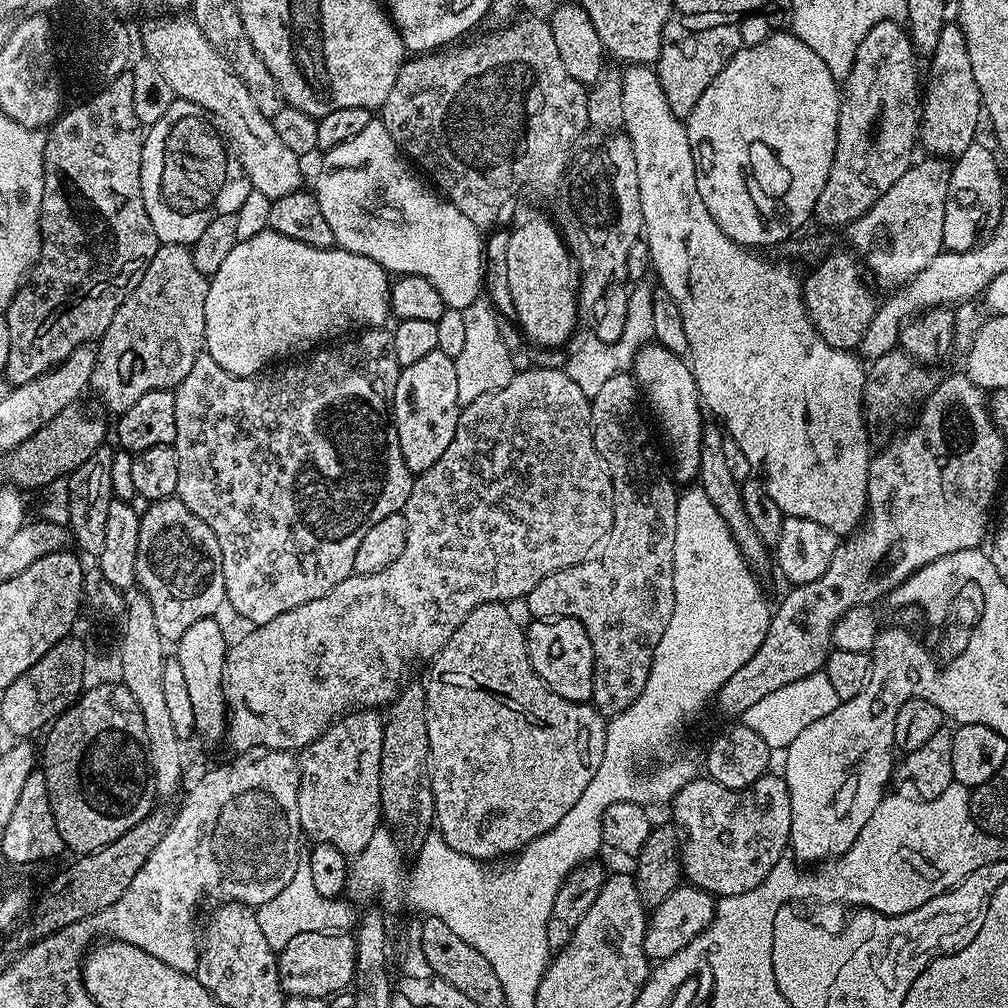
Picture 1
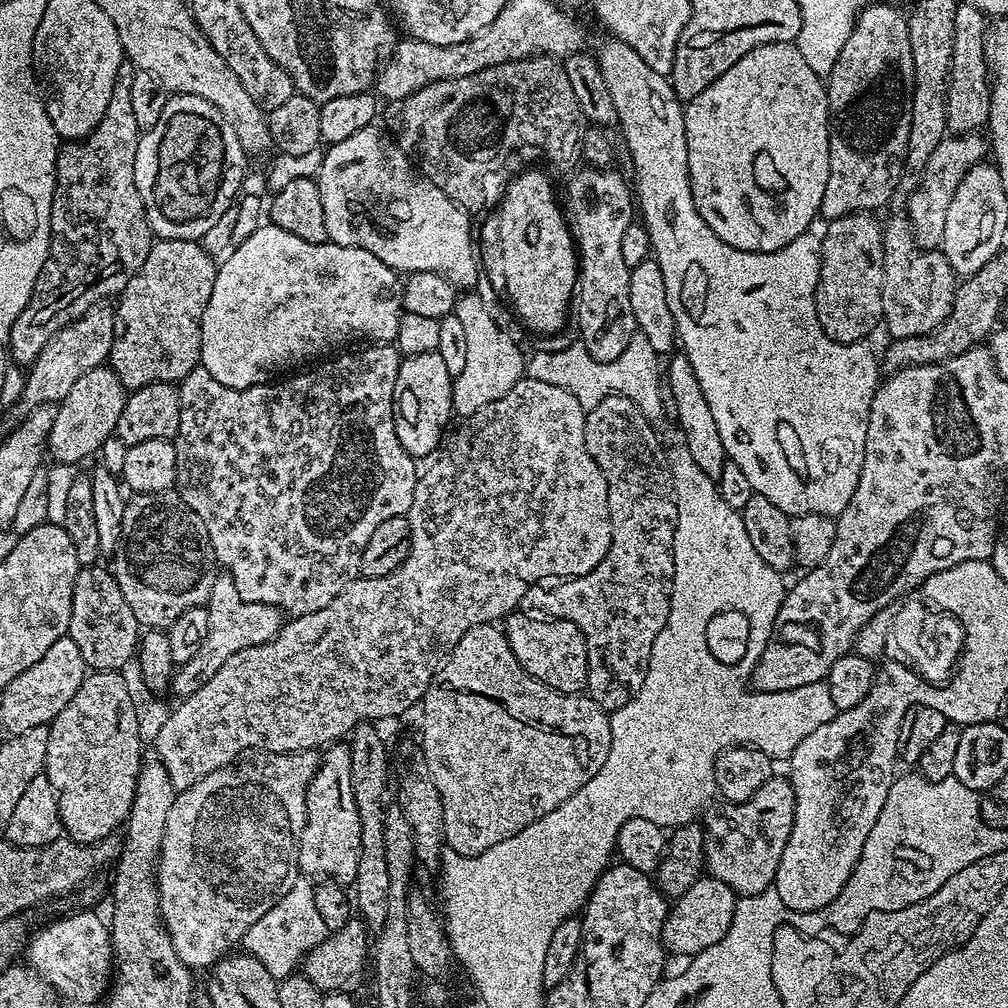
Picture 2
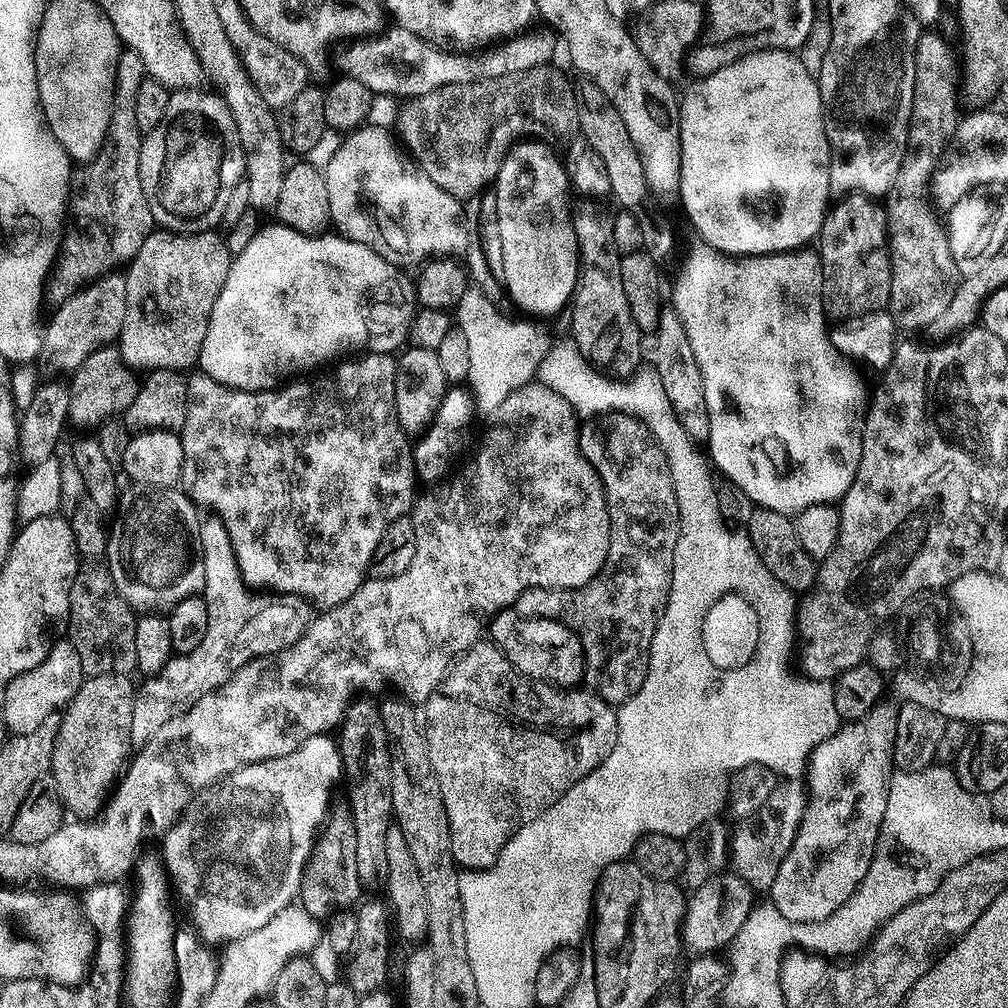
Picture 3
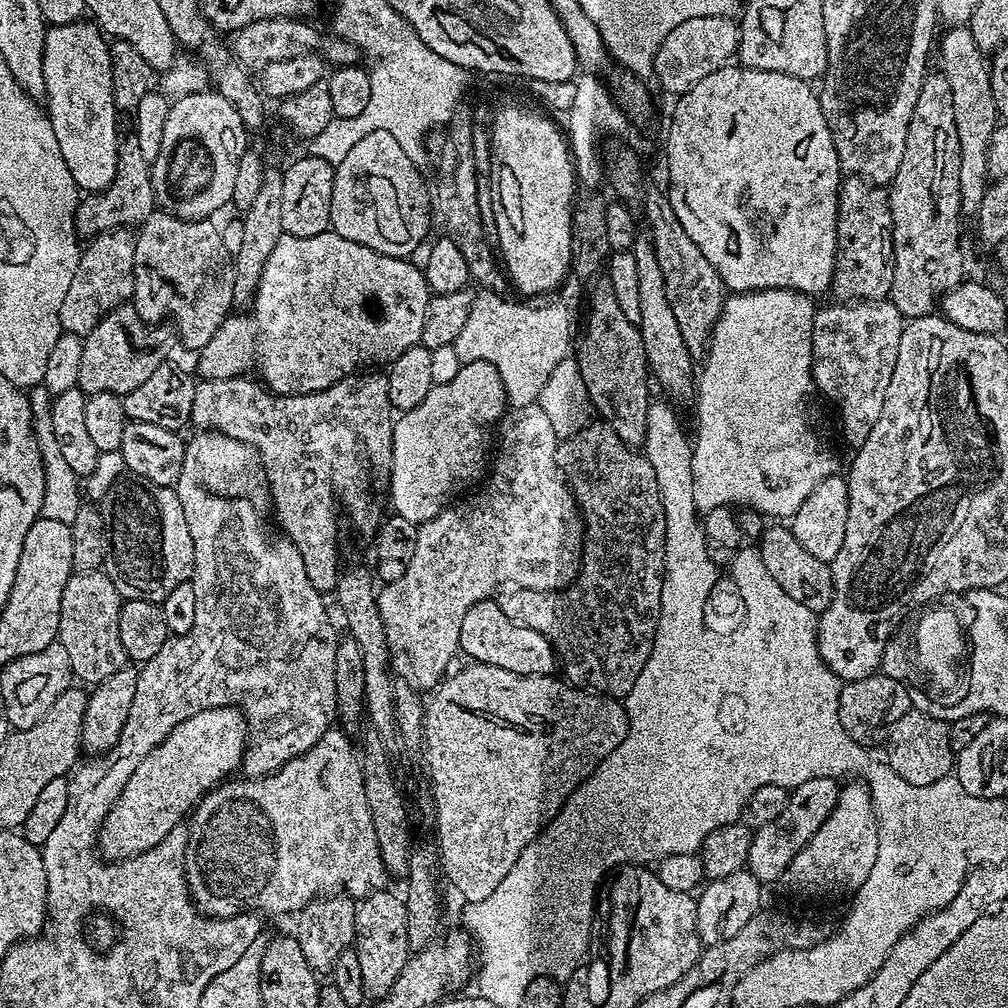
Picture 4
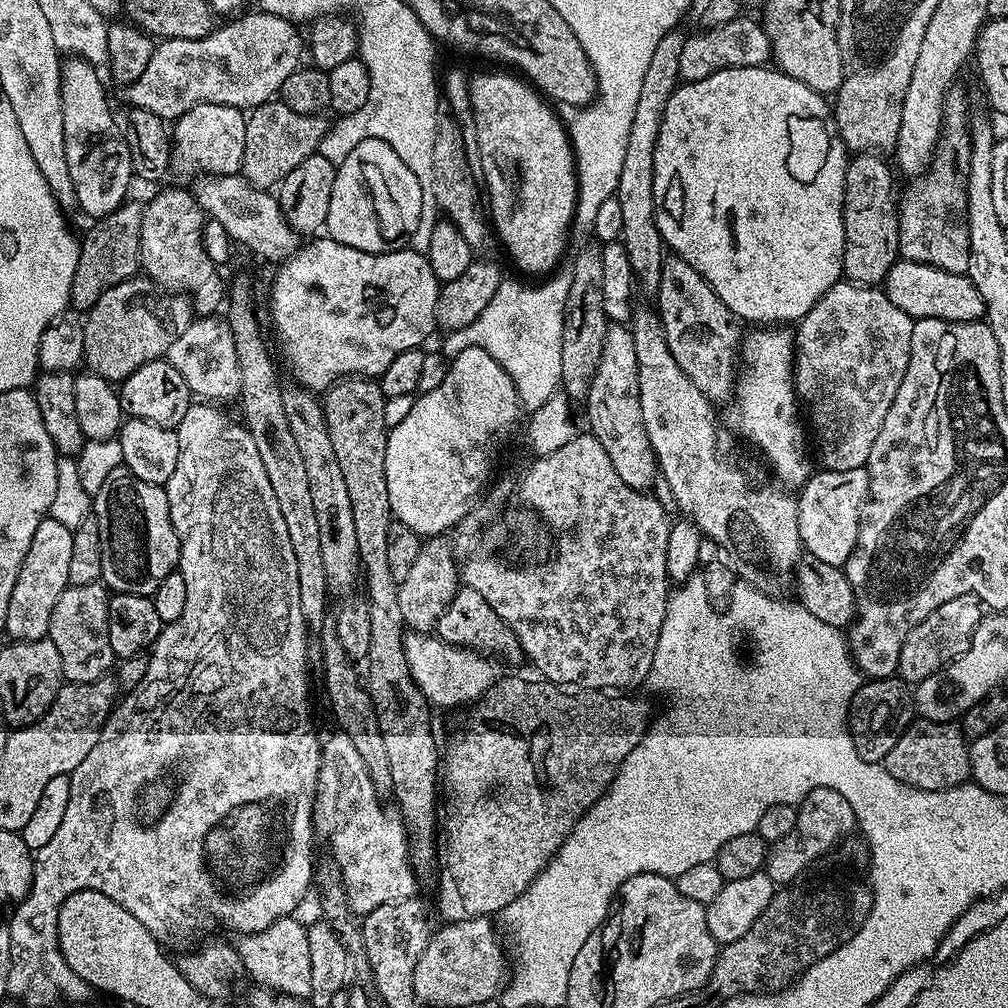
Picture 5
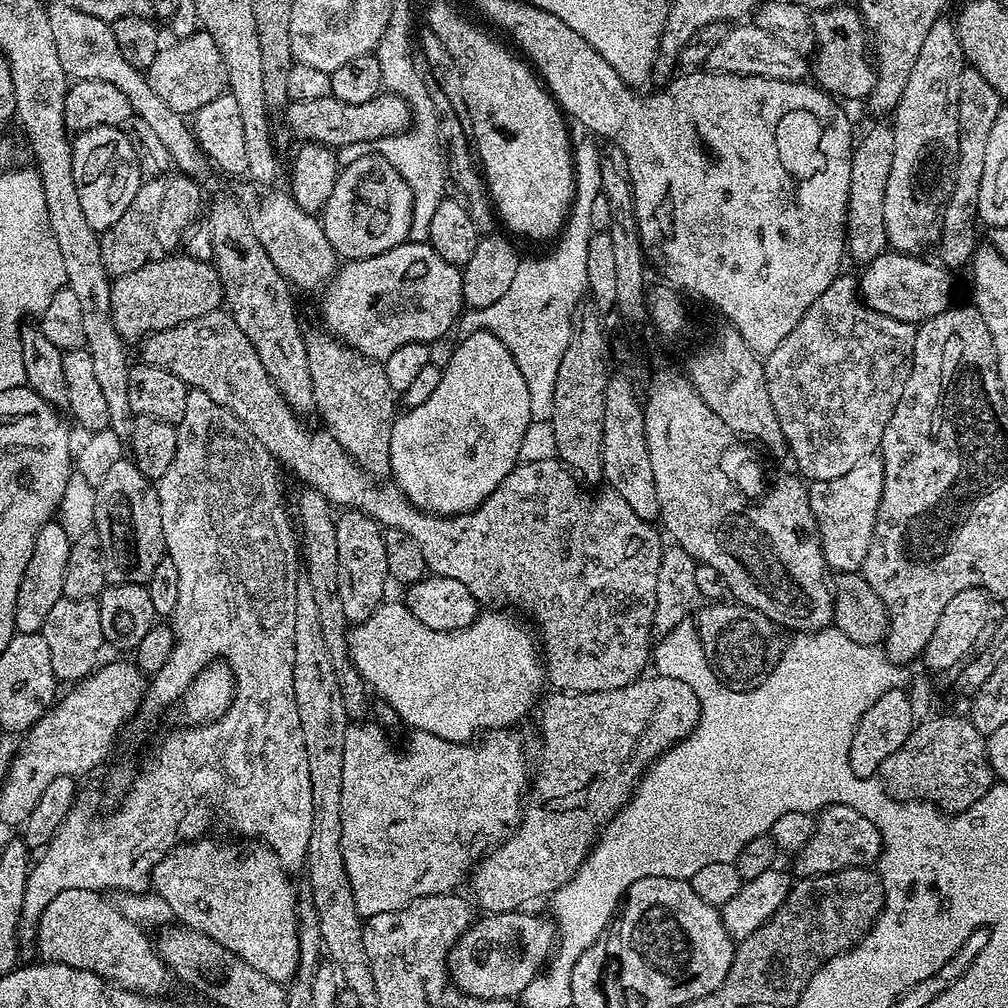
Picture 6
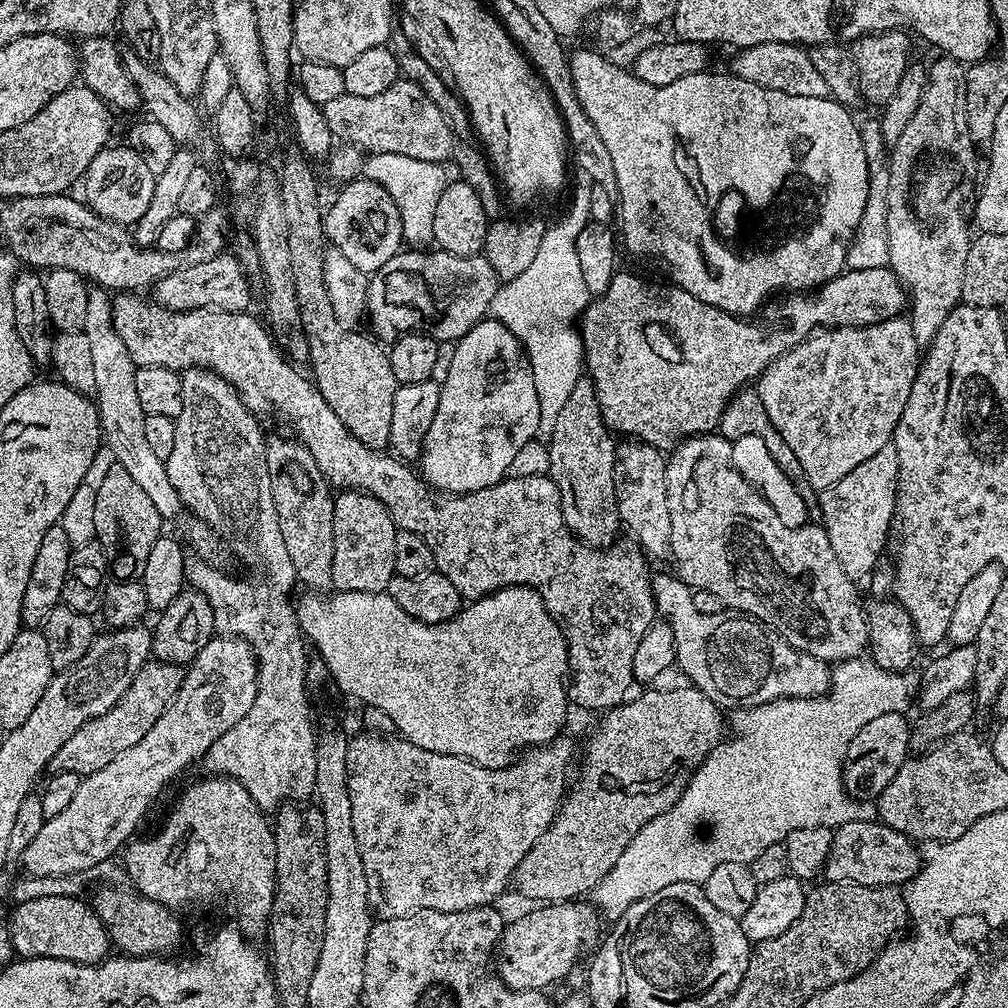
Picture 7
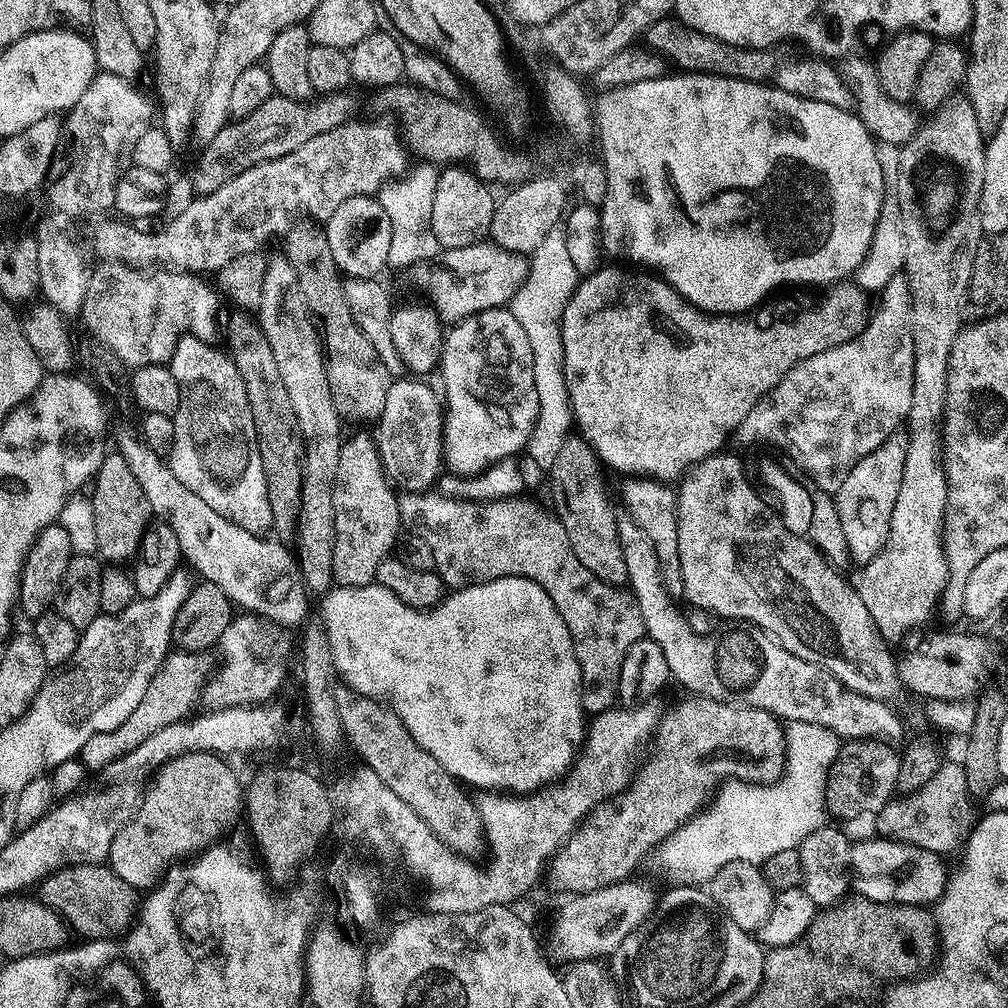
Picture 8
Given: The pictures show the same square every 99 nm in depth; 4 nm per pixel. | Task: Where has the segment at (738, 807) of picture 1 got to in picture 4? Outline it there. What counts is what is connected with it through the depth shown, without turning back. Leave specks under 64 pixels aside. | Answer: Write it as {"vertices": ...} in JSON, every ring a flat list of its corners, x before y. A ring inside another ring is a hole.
{"vertices":[[830,776,810,778,810,782,802,782,789,791,786,810,782,810,774,822,766,822,766,826,753,831,746,868,755,880,764,886,775,884,790,862,794,862,794,854,798,854,798,850,810,842,810,838,818,832,818,826,822,826,830,810,834,810,839,793,837,781]]}

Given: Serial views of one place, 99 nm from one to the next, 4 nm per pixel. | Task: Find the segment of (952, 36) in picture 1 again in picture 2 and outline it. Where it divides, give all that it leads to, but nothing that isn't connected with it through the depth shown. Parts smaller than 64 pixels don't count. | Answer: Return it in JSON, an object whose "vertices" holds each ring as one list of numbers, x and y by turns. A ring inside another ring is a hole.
{"vertices":[[957,3,954,14,954,50,948,67,948,93,946,94,949,133,972,134,987,125,992,93,988,63,984,57,984,35,988,25,989,21,985,13,974,7,972,3]]}

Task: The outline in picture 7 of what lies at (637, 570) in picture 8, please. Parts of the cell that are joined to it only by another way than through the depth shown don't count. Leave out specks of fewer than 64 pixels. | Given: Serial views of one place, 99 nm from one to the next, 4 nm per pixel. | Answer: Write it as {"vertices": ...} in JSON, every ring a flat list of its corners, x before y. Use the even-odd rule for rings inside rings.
{"vertices":[[671,571,656,572,652,577,652,593,656,611,668,621,674,632,674,650,678,668,688,675,687,683,697,688,706,698,724,710,739,710,769,704,775,700,810,700,820,698,830,687,830,668,825,661,814,658,768,628,754,616,745,616,742,612,719,610,720,612,703,612,696,608,693,589,683,580,674,578]]}

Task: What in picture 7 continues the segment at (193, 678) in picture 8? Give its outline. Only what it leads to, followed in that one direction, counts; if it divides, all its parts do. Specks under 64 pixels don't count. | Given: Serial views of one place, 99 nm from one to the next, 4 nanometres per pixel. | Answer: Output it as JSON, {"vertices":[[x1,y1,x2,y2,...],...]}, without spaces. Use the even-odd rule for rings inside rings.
{"vertices":[[155,658,149,659,133,677,129,688,111,710,86,722,78,730,74,730,70,738,66,738,58,754,54,754,51,767,56,772,72,772,75,776,83,778,114,762,114,758,118,758,122,750,130,750,130,746,142,742,146,730,150,730,150,726,158,722,168,703,178,694,183,678,181,665,167,664]]}

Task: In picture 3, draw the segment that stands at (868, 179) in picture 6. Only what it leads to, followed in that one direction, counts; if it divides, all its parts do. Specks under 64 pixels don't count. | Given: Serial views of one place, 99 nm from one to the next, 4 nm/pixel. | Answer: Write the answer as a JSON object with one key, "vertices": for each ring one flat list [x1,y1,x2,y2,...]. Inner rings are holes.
{"vertices":[[853,194,841,196,824,214,824,221,818,233,818,255,820,274,828,278,820,288,822,307,836,322,848,322,853,318,868,316,881,311,888,302,888,287,892,273,892,257,888,255,888,214,883,203,873,197]]}

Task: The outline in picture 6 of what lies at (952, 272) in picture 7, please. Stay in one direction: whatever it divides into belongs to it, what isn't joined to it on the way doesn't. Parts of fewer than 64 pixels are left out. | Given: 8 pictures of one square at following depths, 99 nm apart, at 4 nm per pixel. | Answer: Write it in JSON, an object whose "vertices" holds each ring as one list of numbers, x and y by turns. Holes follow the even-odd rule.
{"vertices":[[941,18,930,26,930,34,922,42,922,51,910,70,910,82,902,90,902,98,896,104,890,127,894,134,894,163,890,165,890,178,886,182,886,234,888,243,897,252,923,253,928,243,938,236,942,209,952,194,956,174,956,159,959,158,959,76,966,67,962,42,951,19]]}

